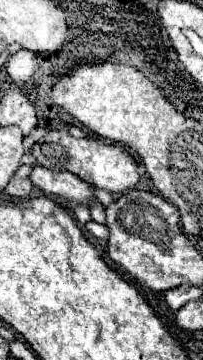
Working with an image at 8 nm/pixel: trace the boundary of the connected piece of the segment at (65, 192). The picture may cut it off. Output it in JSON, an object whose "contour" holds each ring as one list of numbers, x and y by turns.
{"contour":[[34,166,30,180,36,188,40,188,46,194,62,196,66,200,84,204,88,208,92,206,92,200,96,198,96,188,90,186,88,182,80,180,72,172,54,172,54,170,46,170,42,166]]}

